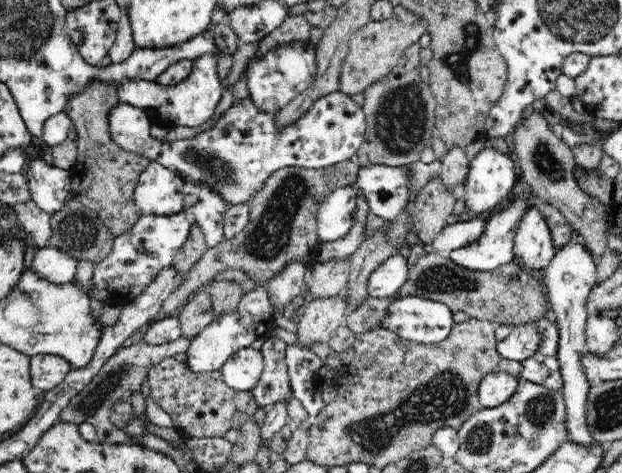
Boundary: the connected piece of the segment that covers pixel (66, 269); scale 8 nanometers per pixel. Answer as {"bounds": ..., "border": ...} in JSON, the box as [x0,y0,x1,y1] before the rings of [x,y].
{"bounds":[29,246,78,284],"border":[[[50,246],[38,248],[31,254],[33,263],[29,264],[29,268],[36,275],[55,284],[75,281],[78,261],[67,253]]]}

